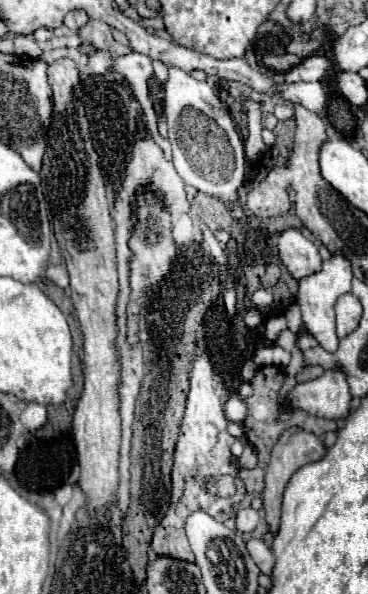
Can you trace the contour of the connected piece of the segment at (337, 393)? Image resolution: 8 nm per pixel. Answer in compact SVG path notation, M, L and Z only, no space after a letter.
M326 370L320 378L296 384L288 396L292 408L300 408L312 416L328 420L344 420L350 412L352 396L344 372Z

